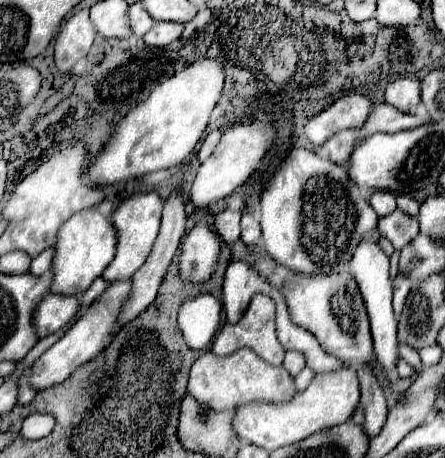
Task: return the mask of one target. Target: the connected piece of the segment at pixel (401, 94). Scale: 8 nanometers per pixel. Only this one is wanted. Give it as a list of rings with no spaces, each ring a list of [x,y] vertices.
[[[399,78],[387,86],[385,102],[405,114],[417,114],[417,106],[421,102],[419,86],[421,82],[415,78]]]

